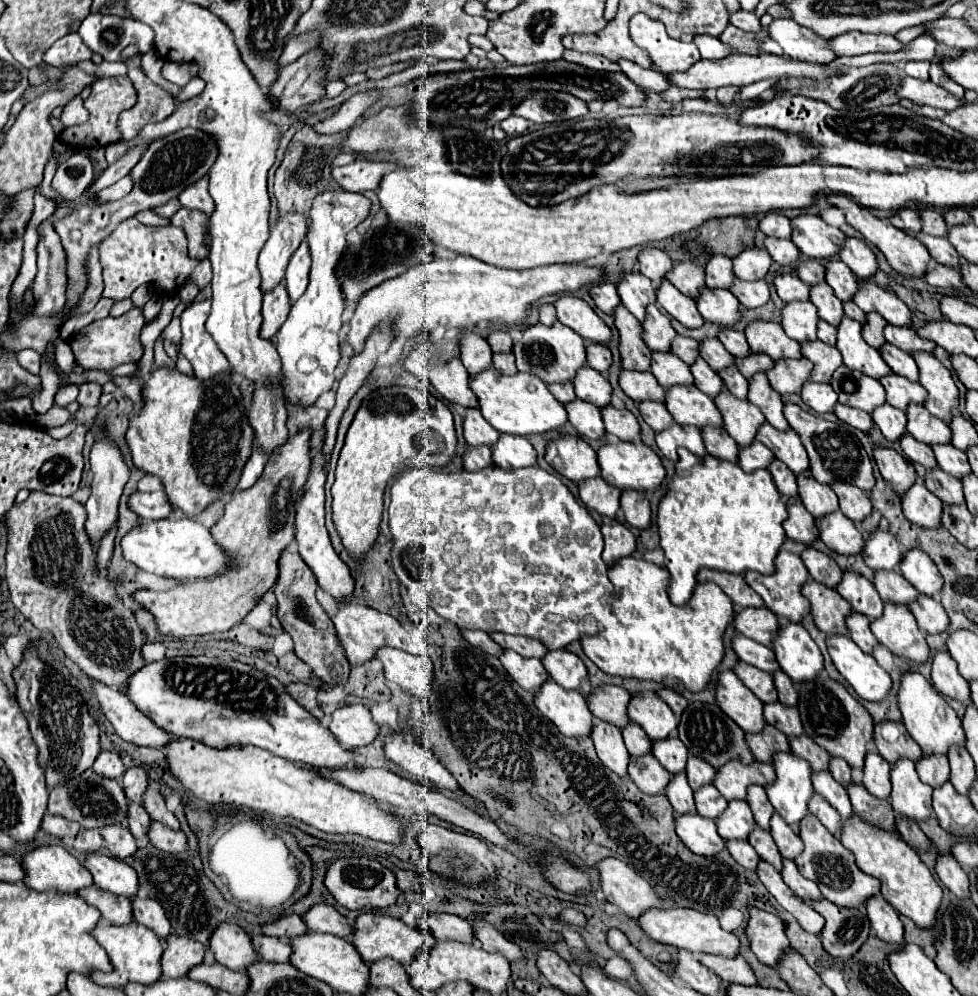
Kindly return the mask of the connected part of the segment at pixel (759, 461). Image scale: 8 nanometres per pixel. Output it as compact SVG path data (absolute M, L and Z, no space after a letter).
M754 440L746 448L738 448L738 464L744 472L754 472L758 468L766 468L766 464L772 460L772 452L758 440Z

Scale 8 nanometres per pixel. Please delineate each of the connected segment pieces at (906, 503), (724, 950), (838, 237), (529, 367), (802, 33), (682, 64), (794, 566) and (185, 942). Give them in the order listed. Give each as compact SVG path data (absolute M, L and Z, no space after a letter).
M914 482L902 494L902 512L912 524L924 528L938 528L942 516L942 502L926 490L924 482Z
M672 908L672 910L650 910L644 912L640 918L642 930L656 942L670 944L688 952L704 952L704 954L718 954L718 956L738 956L740 954L740 940L736 934L726 932L720 928L718 918L712 914L702 914L686 908Z
M800 214L790 220L792 236L790 240L808 258L832 258L842 248L846 236L838 228L826 224L820 216Z
M540 322L534 326L528 326L524 330L522 340L514 342L512 352L516 356L516 368L520 372L536 374L546 384L572 380L574 372L584 364L588 364L590 368L594 368L598 372L606 372L612 364L612 354L604 344L586 342L586 346L584 346L582 336L578 336L576 332L570 332L570 328L566 328L564 324L558 324L558 322L554 322L552 326L544 326Z
M790 18L774 20L768 32L770 38L784 48L784 54L788 58L818 62L818 64L828 64L838 58L838 54L830 48L826 38L818 36L810 28L802 28L800 24L794 24L794 20Z
M636 14L630 20L630 34L640 48L648 50L654 66L662 72L674 72L674 70L684 72L686 68L690 68L694 62L700 60L696 44L684 44L670 38L666 30L648 16Z
M784 548L778 550L774 566L776 566L776 570L770 576L764 576L760 572L746 572L744 580L756 594L760 594L760 598L764 600L764 606L770 608L776 616L780 616L784 620L790 620L790 622L800 622L802 616L810 614L810 602L800 594L802 584L808 580L808 572L806 572L804 564L802 564L800 556L792 554L792 552L784 550Z
M168 934L164 938L164 952L162 952L162 976L168 978L182 978L188 970L196 964L202 964L204 948L200 942L190 940L188 936Z

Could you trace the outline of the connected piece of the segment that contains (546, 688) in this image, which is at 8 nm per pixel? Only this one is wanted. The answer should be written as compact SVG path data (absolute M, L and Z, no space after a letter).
M548 680L534 694L534 706L552 720L564 736L588 736L592 732L592 712L578 690L566 690Z

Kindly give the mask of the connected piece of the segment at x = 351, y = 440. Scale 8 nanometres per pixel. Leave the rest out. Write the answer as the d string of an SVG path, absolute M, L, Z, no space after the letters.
M388 386L368 394L348 428L332 486L332 518L348 552L362 556L374 544L374 538L378 538L384 488L398 472L418 466L442 468L450 462L454 450L456 432L452 412L428 390Z

